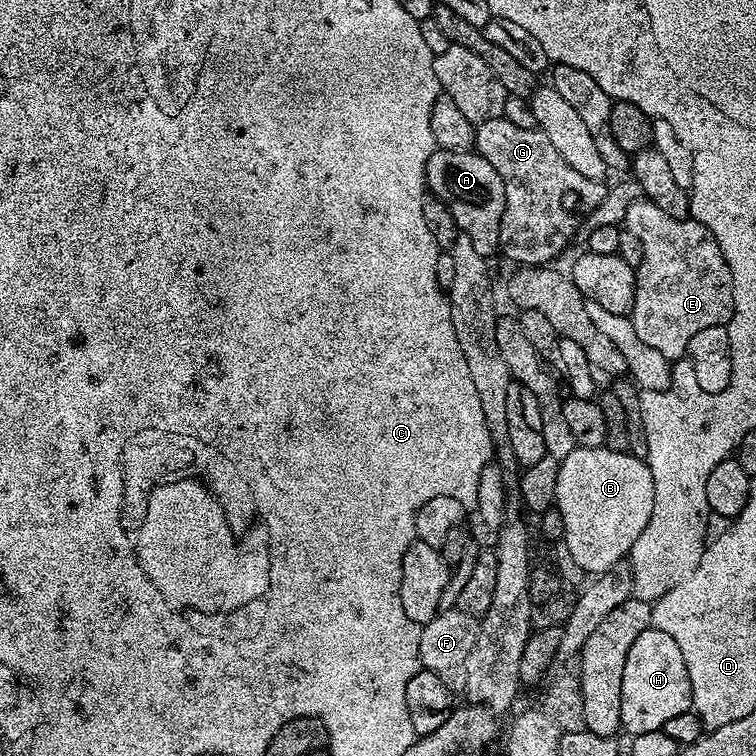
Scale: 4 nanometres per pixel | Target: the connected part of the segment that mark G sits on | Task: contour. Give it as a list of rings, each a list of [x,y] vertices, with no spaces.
[[[506,117],[490,118],[476,125],[475,151],[479,152],[498,174],[502,174],[502,186],[506,186],[506,206],[502,214],[500,227],[500,252],[516,266],[548,266],[552,259],[567,246],[577,235],[582,219],[594,210],[604,197],[605,185],[599,180],[585,178],[578,174],[574,166],[563,160],[562,154],[554,150],[550,138],[542,134],[540,129],[514,126]]]

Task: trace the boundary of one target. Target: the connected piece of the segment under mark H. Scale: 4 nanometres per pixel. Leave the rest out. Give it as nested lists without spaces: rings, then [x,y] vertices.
[[[648,627],[634,638],[630,654],[626,654],[626,670],[622,670],[622,722],[621,729],[629,737],[650,734],[664,729],[670,718],[692,708],[692,687],[686,674],[686,662],[682,662],[682,650],[678,650],[670,634]]]

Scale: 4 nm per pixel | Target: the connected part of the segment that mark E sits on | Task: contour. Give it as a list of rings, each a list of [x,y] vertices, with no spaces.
[[[641,198],[626,210],[623,227],[638,238],[638,242],[642,242],[642,262],[635,268],[634,306],[630,313],[634,334],[638,334],[646,346],[658,350],[658,354],[665,356],[668,361],[676,362],[679,356],[685,355],[690,338],[694,338],[698,330],[706,330],[706,326],[727,325],[732,317],[734,294],[730,266],[726,266],[722,250],[706,226],[691,218],[670,218],[649,200]]]

